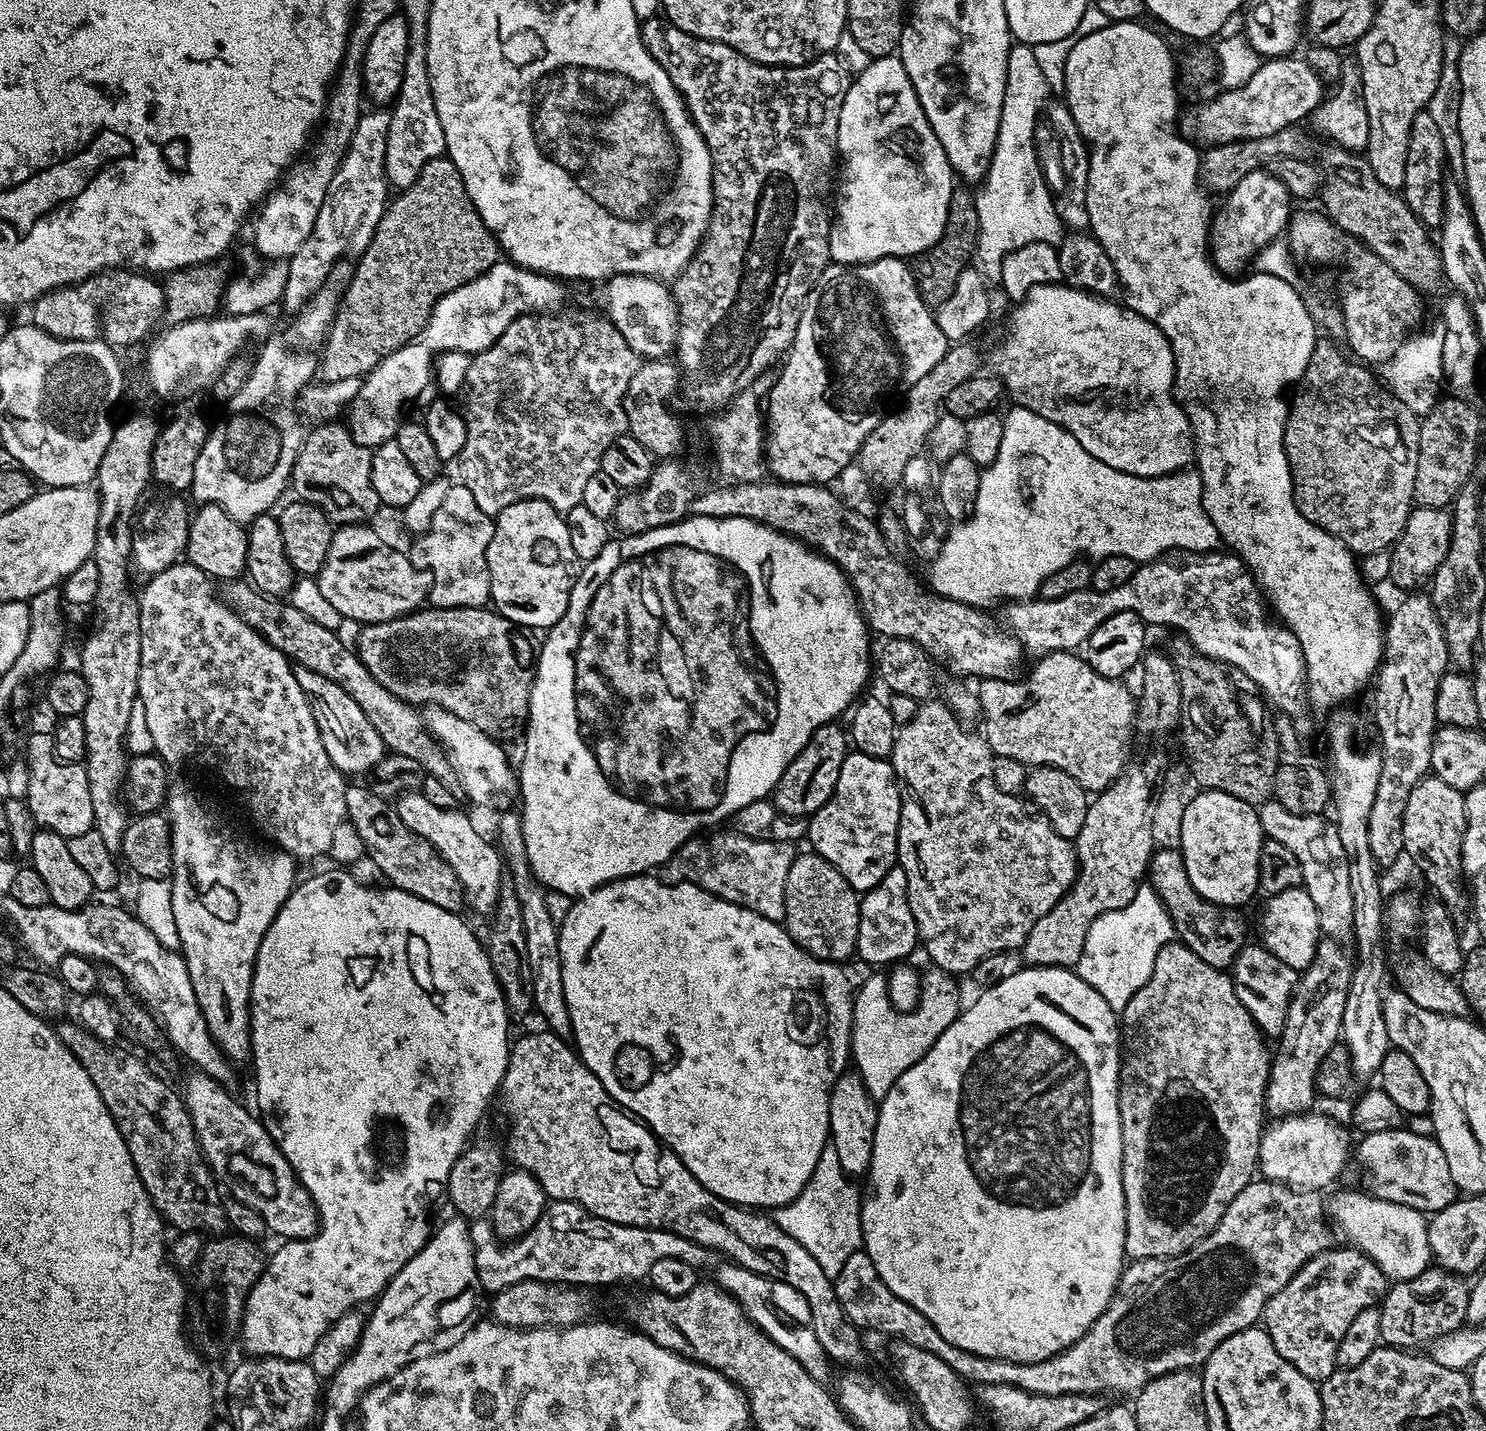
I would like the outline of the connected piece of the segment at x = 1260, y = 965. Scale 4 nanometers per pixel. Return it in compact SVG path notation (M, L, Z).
M1249 942L1237 954L1233 962L1230 975L1236 985L1236 993L1252 1015L1252 1020L1261 1033L1268 1038L1279 1037L1284 1031L1286 1010L1290 1006L1292 991L1296 988L1298 972L1276 958L1270 950L1264 948L1259 942Z

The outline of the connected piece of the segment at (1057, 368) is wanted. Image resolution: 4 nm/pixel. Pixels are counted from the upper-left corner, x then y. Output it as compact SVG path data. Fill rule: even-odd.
M1059 282L1055 284L1039 285L1037 288L1032 288L1025 296L1024 300L1017 303L1012 309L1012 317L1008 320L1008 333L1004 336L1004 341L993 350L992 353L987 353L986 362L990 367L991 375L995 376L1004 386L1005 393L1009 397L1013 396L1015 403L1022 408L1034 410L1034 414L1038 414L1042 418L1046 418L1050 422L1054 422L1058 426L1062 426L1070 434L1074 434L1074 438L1078 438L1078 442L1082 442L1082 450L1086 450L1086 454L1094 454L1094 458L1098 458L1098 462L1106 462L1106 466L1114 466L1114 470L1122 470L1126 474L1134 474L1135 476L1168 476L1172 472L1183 472L1193 463L1196 455L1196 442L1192 439L1192 423L1188 420L1188 415L1184 412L1181 401L1174 395L1174 354L1170 342L1162 334L1162 330L1156 324L1151 324L1146 318L1142 318L1137 312L1125 306L1123 303L1115 304L1115 299L1097 296L1090 292L1084 292L1081 288L1073 288L1067 283Z

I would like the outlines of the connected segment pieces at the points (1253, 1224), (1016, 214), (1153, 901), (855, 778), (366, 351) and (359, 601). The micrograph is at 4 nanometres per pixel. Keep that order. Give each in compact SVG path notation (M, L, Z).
M1263 1178L1253 1179L1244 1187L1242 1194L1235 1196L1226 1206L1226 1214L1222 1214L1212 1233L1202 1238L1202 1242L1195 1244L1190 1251L1170 1258L1131 1261L1120 1276L1106 1310L1096 1319L1094 1326L1090 1326L1090 1330L1086 1330L1086 1334L1082 1334L1082 1338L1078 1338L1078 1342L1074 1342L1065 1352L1033 1364L970 1354L954 1346L954 1342L946 1342L926 1314L914 1310L910 1302L902 1302L902 1298L898 1298L898 1294L894 1294L894 1290L882 1282L878 1270L874 1270L874 1262L863 1250L850 1254L850 1259L834 1277L834 1283L838 1302L846 1318L850 1318L856 1328L873 1328L876 1332L885 1332L888 1338L905 1340L910 1342L910 1346L919 1346L921 1350L935 1354L969 1385L1005 1384L1047 1396L1100 1396L1104 1392L1135 1394L1145 1384L1167 1372L1177 1372L1183 1368L1199 1369L1213 1350L1230 1338L1230 1334L1253 1327L1263 1317L1266 1302L1270 1302L1270 1298L1274 1298L1274 1294L1278 1294L1278 1290L1282 1290L1282 1286L1286 1286L1286 1282L1298 1274L1307 1260L1328 1251L1330 1224L1326 1219L1325 1201L1322 1196L1320 1200L1320 1196L1321 1193L1316 1190L1290 1188L1286 1184Z
M1009 59L998 142L988 167L986 183L974 196L980 223L975 259L984 263L982 272L989 281L999 281L1001 264L1012 251L1034 242L1056 246L1062 239L1058 204L1056 200L1052 201L1052 192L1040 173L1040 160L1036 157L1036 126L1038 130L1042 109L1050 100L1048 88L1050 81L1034 59Z
M1141 883L1132 902L1094 918L1086 934L1086 946L1082 946L1082 958L1078 958L1074 970L1082 982L1094 986L1094 990L1106 998L1106 1006L1110 1006L1112 1012L1122 1013L1126 1010L1126 1002L1130 1002L1130 998L1134 998L1134 994L1146 986L1154 970L1154 958L1158 958L1158 950L1173 943L1175 936L1175 926L1167 906L1151 883Z
M852 750L842 762L834 794L809 819L806 840L811 851L826 858L858 894L878 886L897 863L901 799L901 785L887 759Z
M447 155L434 158L422 166L418 178L400 196L385 207L384 216L378 222L366 250L359 253L360 260L350 272L350 279L343 289L340 307L328 329L328 335L318 352L318 376L323 383L333 384L339 380L349 382L368 375L382 358L394 354L406 346L428 324L434 306L443 296L458 290L466 282L478 278L498 262L500 245L492 231L482 222L478 210L466 194L462 174Z
M346 524L337 527L332 534L326 562L322 566L320 575L315 577L318 590L322 590L322 595L334 605L334 610L338 610L340 617L345 621L357 620L357 625L360 626L386 622L415 612L430 596L429 577L415 568L411 555L404 553L403 556L398 549L391 548L374 529L368 527L372 526Z

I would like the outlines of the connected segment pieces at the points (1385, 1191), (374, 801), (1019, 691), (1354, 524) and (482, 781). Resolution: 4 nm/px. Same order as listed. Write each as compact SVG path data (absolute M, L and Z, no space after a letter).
M1401 1126L1381 1133L1370 1133L1361 1140L1360 1164L1368 1175L1366 1188L1371 1195L1380 1200L1405 1204L1425 1214L1440 1212L1457 1199L1458 1189L1454 1178L1450 1178L1450 1162L1446 1162L1446 1154L1442 1154L1442 1146L1433 1137L1414 1134L1407 1126Z
M360 782L349 783L346 790L346 820L354 826L354 830L358 830L364 851L378 866L381 877L393 888L401 888L403 892L414 894L426 902L434 902L434 906L442 906L442 910L459 913L465 907L464 891L454 870L450 870L430 842L411 832L401 822L385 797L372 791L371 787L364 785L363 788L356 783Z
M1075 651L1067 652L1049 652L1041 655L1040 660L1032 668L1032 673L1025 680L1016 680L1017 678L1009 678L1007 680L985 680L979 681L978 695L980 698L980 716L984 720L983 735L986 737L988 744L992 747L993 753L1006 758L1018 758L1018 762L1029 766L1054 766L1058 770L1066 770L1066 774L1070 774L1070 778L1074 778L1074 782L1078 782L1084 787L1084 791L1089 794L1105 792L1115 780L1123 774L1124 769L1130 763L1128 757L1128 747L1132 744L1132 736L1134 737L1134 729L1136 726L1136 700L1128 693L1128 688L1124 682L1120 680L1111 680L1102 674L1098 674L1098 670L1094 670L1084 660L1083 655L1077 654Z
M1324 338L1317 339L1304 375L1300 377L1295 385L1296 397L1293 395L1288 405L1288 417L1284 427L1284 449L1290 466L1292 493L1296 499L1298 510L1306 519L1314 522L1314 526L1326 530L1334 538L1338 538L1357 557L1363 558L1363 556L1372 556L1375 552L1382 551L1383 548L1385 550L1391 549L1396 541L1400 539L1402 530L1406 526L1406 518L1412 513L1415 498L1415 474L1418 467L1421 417L1413 411L1409 404L1402 402L1391 388L1385 386L1379 379L1376 381L1368 373L1371 371L1363 363L1351 363L1344 358L1343 354L1330 341L1324 340Z
M425 707L422 717L425 728L448 756L450 766L457 776L459 791L468 795L469 802L480 808L511 809L512 799L515 801L518 796L518 776L513 761L512 764L508 761L507 754L488 737L491 735L485 729L476 727L471 720L458 718L446 708Z

